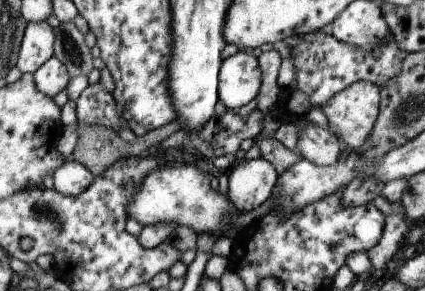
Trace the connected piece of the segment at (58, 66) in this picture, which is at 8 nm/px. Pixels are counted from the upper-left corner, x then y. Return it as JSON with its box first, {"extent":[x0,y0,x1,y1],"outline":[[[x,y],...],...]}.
{"extent":[32,56,69,98],"outline":[[[51,56],[32,75],[32,80],[37,90],[44,96],[51,98],[65,89],[69,79],[65,66],[55,56]]]}

